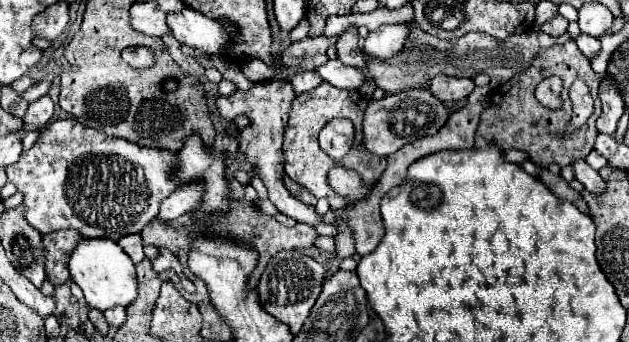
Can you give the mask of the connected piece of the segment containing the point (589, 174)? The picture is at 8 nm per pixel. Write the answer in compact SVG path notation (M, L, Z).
M576 159L572 163L572 169L574 169L574 179L578 179L590 193L596 193L596 195L604 193L604 189L606 189L604 179L584 159Z

